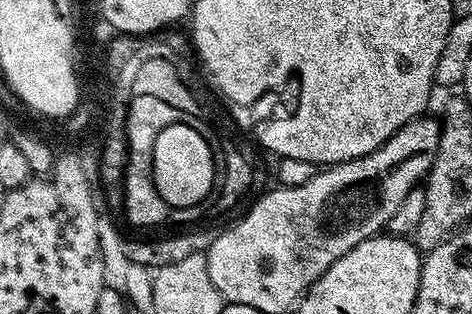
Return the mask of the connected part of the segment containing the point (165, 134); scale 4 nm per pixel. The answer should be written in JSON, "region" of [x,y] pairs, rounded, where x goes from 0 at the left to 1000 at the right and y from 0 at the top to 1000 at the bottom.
{"region":[[[394,398],[352,404],[352,417],[343,417],[343,430],[335,430],[335,443],[326,443],[322,567],[335,596],[335,621],[343,621],[343,634],[352,634],[352,646],[367,669],[398,662],[436,634],[451,583],[456,583],[456,506],[449,475],[441,462],[439,433],[424,411]]]}

